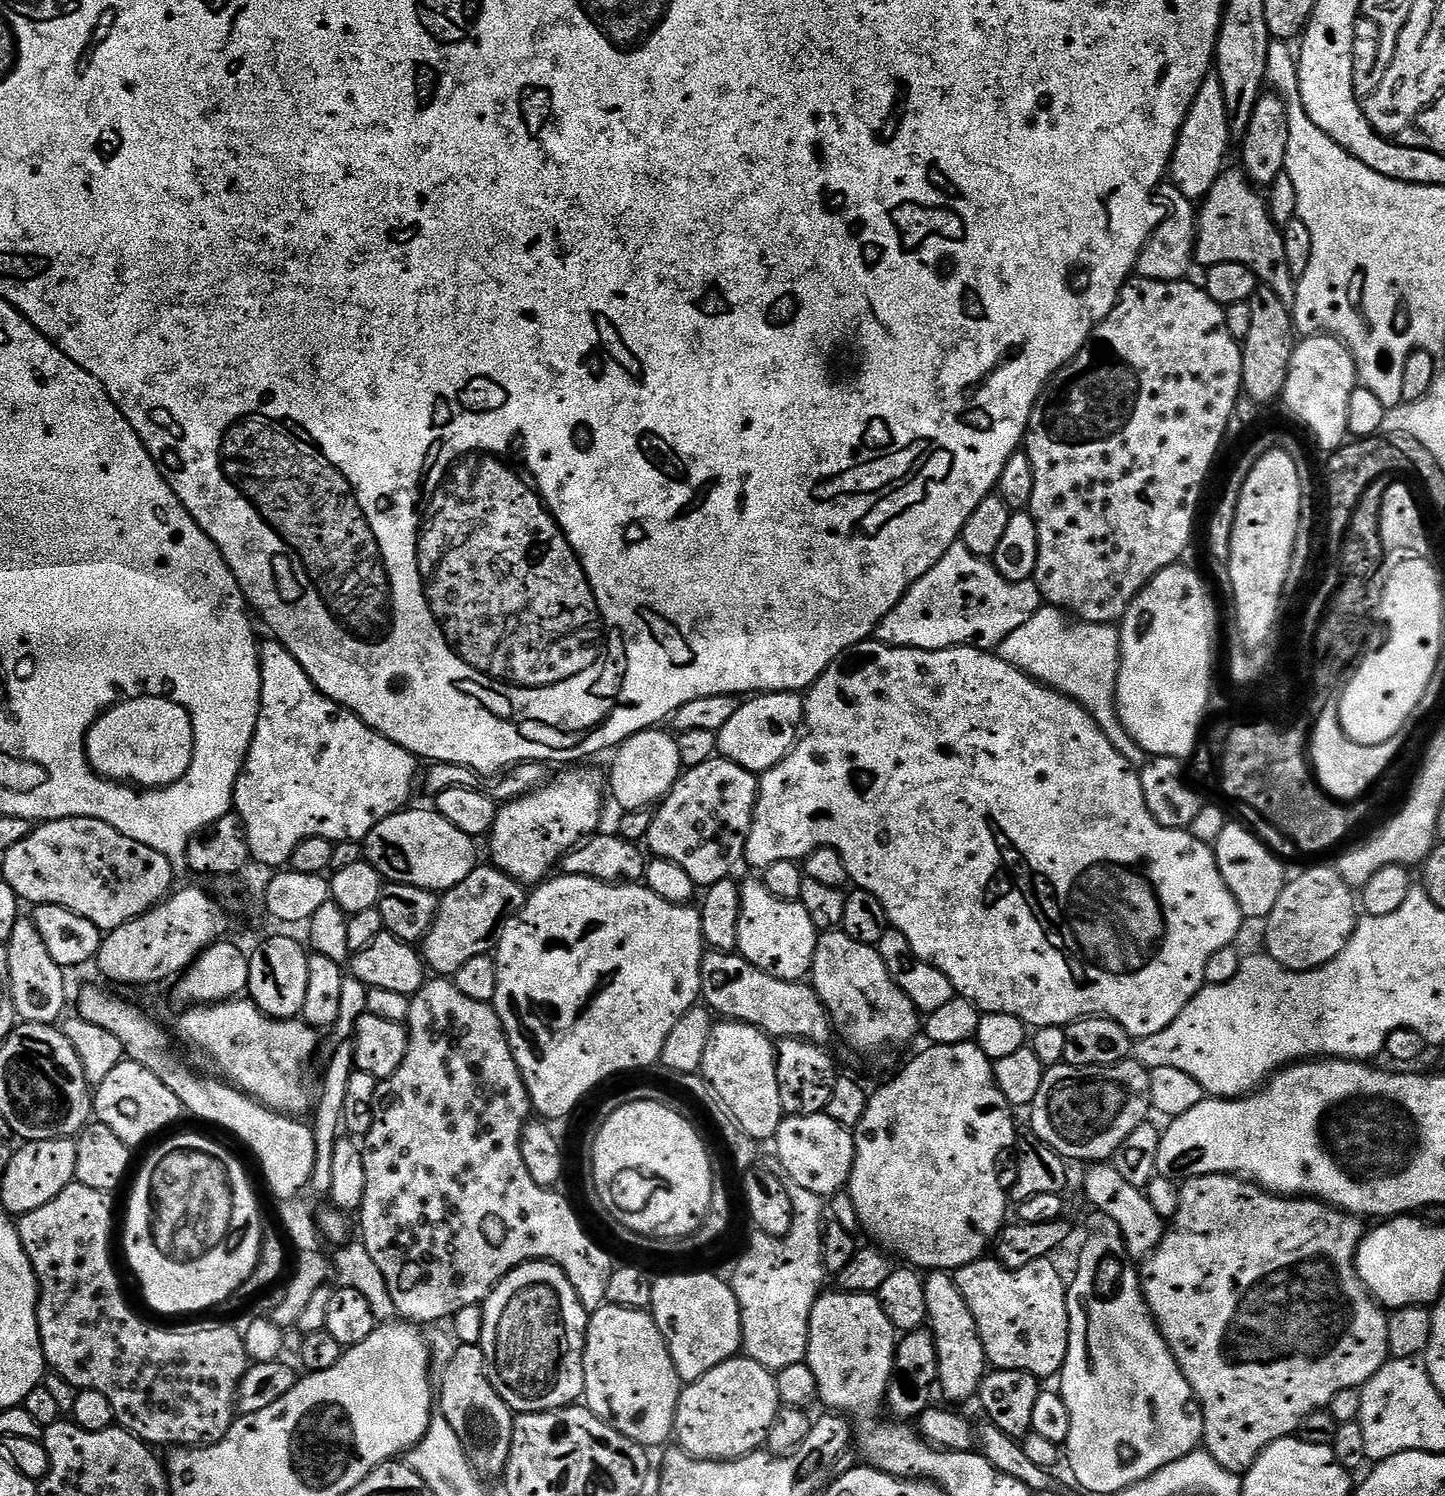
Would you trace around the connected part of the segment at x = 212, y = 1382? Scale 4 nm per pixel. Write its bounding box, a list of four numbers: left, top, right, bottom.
[19,1182,250,1450]

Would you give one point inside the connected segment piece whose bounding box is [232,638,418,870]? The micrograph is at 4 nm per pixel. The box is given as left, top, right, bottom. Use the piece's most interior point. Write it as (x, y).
(313, 769)

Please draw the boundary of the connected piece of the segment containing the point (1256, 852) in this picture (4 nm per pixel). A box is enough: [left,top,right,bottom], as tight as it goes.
[1214,823,1286,921]

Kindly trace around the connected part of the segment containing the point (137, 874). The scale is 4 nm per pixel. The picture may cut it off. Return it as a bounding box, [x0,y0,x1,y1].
[2,818,174,934]

